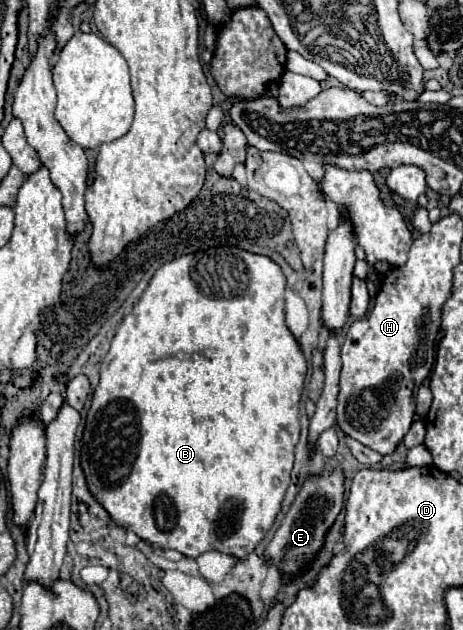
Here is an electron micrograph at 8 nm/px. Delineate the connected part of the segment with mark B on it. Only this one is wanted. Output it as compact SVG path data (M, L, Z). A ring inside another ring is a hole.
M237 247L207 249L201 253L189 253L161 265L149 287L143 291L139 303L119 325L111 349L101 363L101 381L93 391L93 403L87 413L87 423L81 439L81 469L87 479L87 487L95 501L111 513L111 519L133 531L139 539L147 541L155 549L175 549L185 557L199 557L205 551L219 551L243 561L263 541L273 527L281 509L281 501L289 487L289 475L293 467L293 451L299 441L299 399L305 383L305 357L297 339L285 325L283 315L285 275L277 263L269 257L253 255Z

